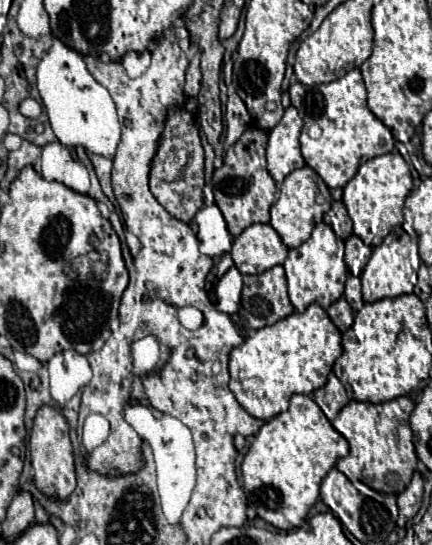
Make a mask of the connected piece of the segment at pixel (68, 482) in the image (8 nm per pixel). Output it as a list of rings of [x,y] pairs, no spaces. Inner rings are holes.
[[[44,405],[38,409],[34,417],[34,427],[30,433],[30,455],[32,455],[32,467],[34,467],[34,481],[42,493],[46,493],[48,497],[56,497],[56,499],[66,499],[76,487],[74,451],[72,451],[68,431],[70,431],[68,421],[60,409],[50,407],[50,405]]]

